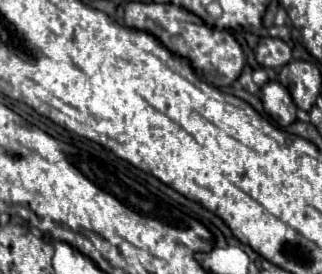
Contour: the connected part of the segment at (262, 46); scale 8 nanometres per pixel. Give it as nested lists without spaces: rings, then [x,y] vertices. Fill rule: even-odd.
[[[260,38],[256,48],[256,60],[266,68],[280,68],[292,58],[290,46],[280,38]]]

